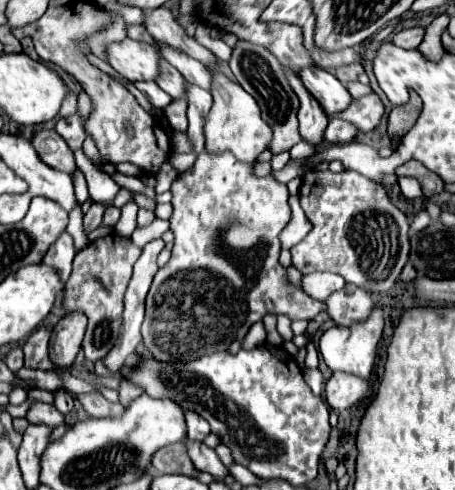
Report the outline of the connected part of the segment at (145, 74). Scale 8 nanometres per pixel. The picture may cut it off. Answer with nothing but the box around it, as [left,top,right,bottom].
[107,37,161,83]

